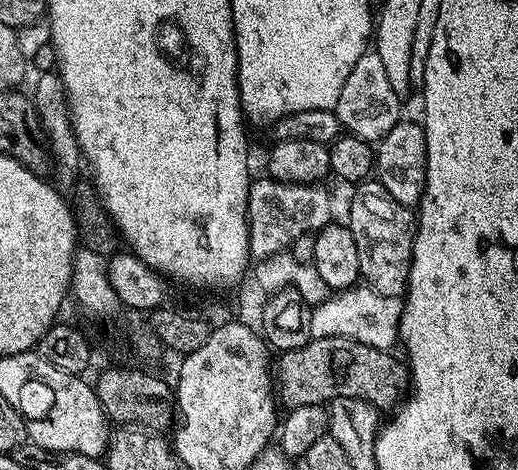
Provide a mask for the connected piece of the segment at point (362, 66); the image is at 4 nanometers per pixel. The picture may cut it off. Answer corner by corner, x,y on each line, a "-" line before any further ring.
366,52
358,64
354,64
350,76
346,76
346,84
342,84
342,92
338,92
334,109
341,127
351,137
375,144
382,136
386,136
386,132
390,132
390,128
394,128
394,124
401,122
400,102
401,95
396,94
390,84
381,57
375,52

